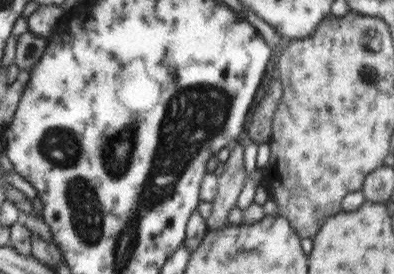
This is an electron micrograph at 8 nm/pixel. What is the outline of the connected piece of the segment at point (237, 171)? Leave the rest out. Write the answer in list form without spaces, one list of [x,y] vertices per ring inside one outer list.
[[[236,142],[229,147],[229,156],[223,162],[222,173],[217,177],[217,193],[212,203],[212,211],[205,219],[206,231],[216,231],[227,224],[228,211],[236,204],[242,185],[246,179],[243,167],[244,143]]]

